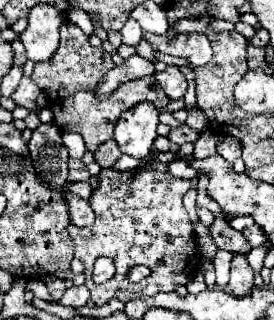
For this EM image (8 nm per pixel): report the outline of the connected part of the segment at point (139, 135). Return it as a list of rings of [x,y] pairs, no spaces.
[[[137,104],[125,112],[115,124],[115,140],[123,154],[145,160],[157,138],[159,110],[149,104]]]

